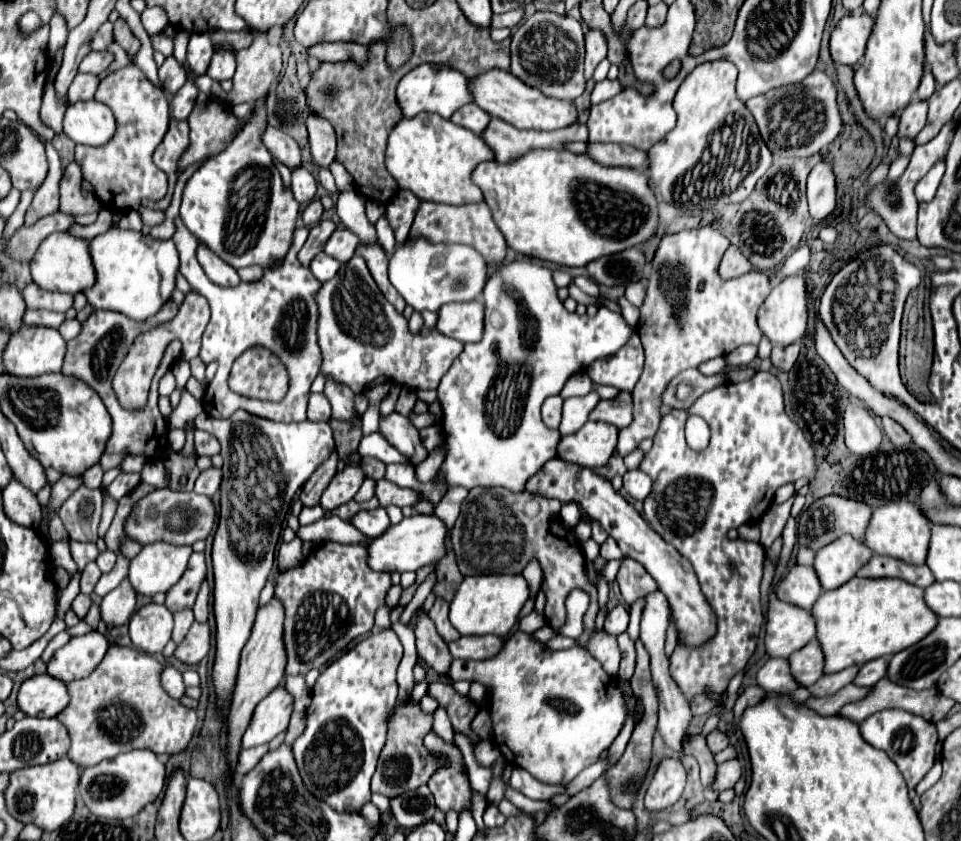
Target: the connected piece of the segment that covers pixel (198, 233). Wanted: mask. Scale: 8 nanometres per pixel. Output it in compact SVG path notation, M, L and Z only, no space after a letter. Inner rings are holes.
M265 98L259 100L243 126L243 132L235 136L235 140L215 158L207 160L187 182L181 202L181 218L191 234L209 250L213 250L223 262L233 266L235 270L245 266L261 266L261 268L275 268L279 266L293 240L295 222L299 218L299 202L293 198L291 188L287 188L281 180L279 170L273 164L273 158L265 144L261 142L263 130L267 128L267 106Z

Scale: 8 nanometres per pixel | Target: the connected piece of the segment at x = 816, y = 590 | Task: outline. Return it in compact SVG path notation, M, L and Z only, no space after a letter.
M793 566L789 574L779 582L779 586L775 586L775 596L781 602L795 604L803 610L809 610L819 598L819 594L821 594L821 584L811 566L809 568Z

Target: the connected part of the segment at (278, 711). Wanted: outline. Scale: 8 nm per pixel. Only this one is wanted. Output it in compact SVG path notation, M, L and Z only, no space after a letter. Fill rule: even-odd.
M283 684L273 688L255 708L247 732L241 738L243 748L253 748L271 742L279 732L287 730L293 712L293 696Z

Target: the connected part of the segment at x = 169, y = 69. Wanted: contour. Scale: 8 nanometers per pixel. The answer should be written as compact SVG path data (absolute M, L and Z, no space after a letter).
M169 56L163 62L163 66L159 68L159 80L163 84L163 90L169 94L169 98L173 98L175 92L185 84L187 72L185 72L185 68L173 56Z

